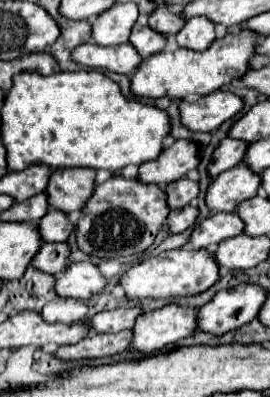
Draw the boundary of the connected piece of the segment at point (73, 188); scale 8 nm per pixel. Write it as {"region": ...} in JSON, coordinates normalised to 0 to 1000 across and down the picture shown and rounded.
{"region":[[[211,423],[174,469],[181,519],[233,534],[307,529],[344,489],[352,443],[337,423]]]}

